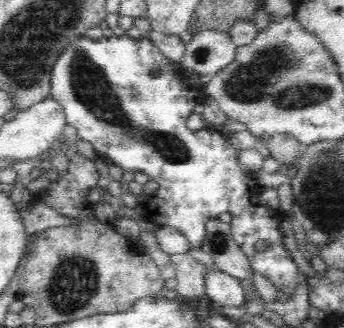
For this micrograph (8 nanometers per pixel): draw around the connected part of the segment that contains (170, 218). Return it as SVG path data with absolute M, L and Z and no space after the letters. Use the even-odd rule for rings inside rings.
M85 34L66 46L52 66L51 96L64 108L67 124L75 128L78 138L91 142L98 156L118 164L123 172L143 172L155 183L155 196L143 204L143 217L147 221L181 232L187 238L190 249L199 249L208 220L229 213L233 217L230 223L232 236L246 255L251 269L265 276L279 291L287 291L291 297L300 276L283 243L283 234L279 229L282 218L278 209L269 209L259 203L257 196L262 187L252 180L251 175L241 171L237 164L238 149L227 142L225 134L217 130L211 132L206 127L191 130L185 125L199 93L183 86L181 76L181 71L175 72L161 49L148 38L134 40L125 34L120 37L103 36L94 41ZM259 242L269 243L267 250L256 250Z

